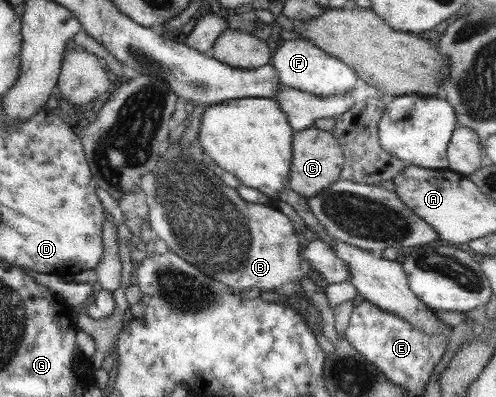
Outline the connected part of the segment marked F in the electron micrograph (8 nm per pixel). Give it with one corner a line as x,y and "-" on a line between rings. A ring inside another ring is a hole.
293,39
279,45
273,53
271,65
281,85
317,97
347,94
353,90
357,81
356,74
344,63
303,39

